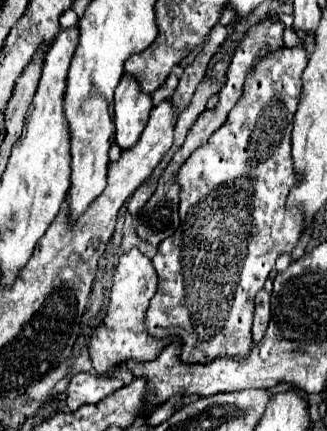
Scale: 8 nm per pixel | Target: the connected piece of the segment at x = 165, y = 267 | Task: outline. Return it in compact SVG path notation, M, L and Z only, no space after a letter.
M302 44L298 46L282 46L280 50L268 54L264 60L260 60L252 72L248 72L246 82L244 82L244 94L242 98L236 102L236 106L232 108L232 112L228 114L226 124L216 130L216 134L206 142L206 146L202 146L200 150L196 150L186 162L184 166L178 170L176 174L176 182L180 186L180 226L178 230L166 238L160 246L156 256L152 258L152 264L156 268L158 274L158 290L154 294L154 298L150 300L148 312L146 312L146 320L144 320L144 328L150 336L158 336L158 338L178 338L182 342L182 362L212 362L214 358L236 358L236 356L244 356L246 352L250 352L250 348L254 346L252 342L252 312L254 312L254 296L258 290L264 288L266 278L270 276L270 272L274 270L274 262L282 252L292 252L298 244L298 238L304 230L304 222L302 222L302 214L298 214L298 210L286 210L286 198L288 198L288 190L294 188L294 182L298 182L298 178L294 178L294 166L292 166L292 158L290 158L290 132L292 132L292 118L298 106L298 98L302 92L302 80L300 74L306 68L308 62L308 52Z

